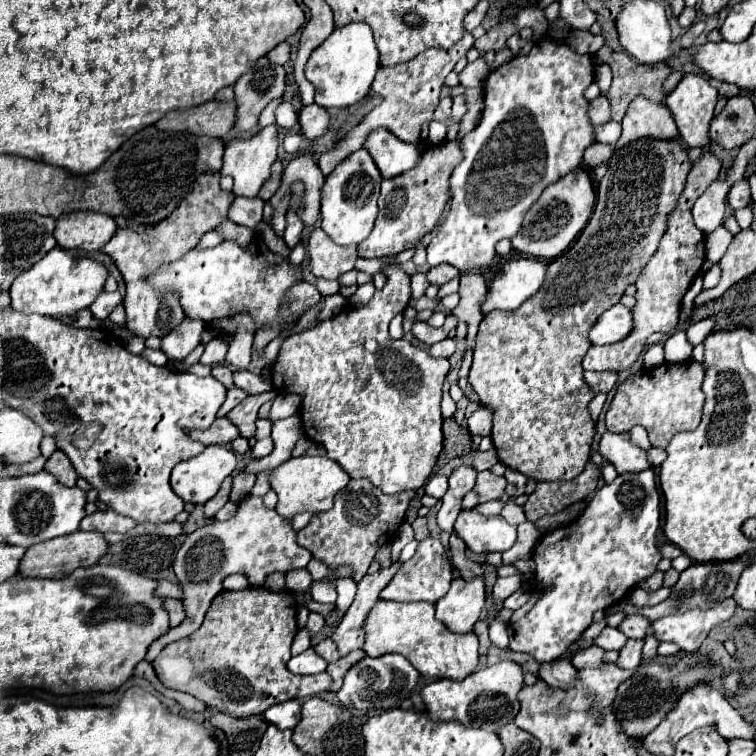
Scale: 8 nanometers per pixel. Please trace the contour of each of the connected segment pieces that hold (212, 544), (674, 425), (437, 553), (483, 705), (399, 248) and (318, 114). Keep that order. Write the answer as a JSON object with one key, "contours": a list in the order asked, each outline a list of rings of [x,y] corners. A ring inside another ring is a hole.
{"contours":[[[[250,496],[246,502],[238,506],[236,516],[232,516],[226,522],[214,522],[204,528],[198,528],[190,536],[186,536],[184,544],[180,546],[176,560],[174,560],[174,572],[184,588],[184,608],[186,608],[186,620],[170,628],[164,636],[160,636],[156,642],[150,644],[146,660],[154,662],[154,658],[162,652],[164,646],[170,642],[182,640],[196,632],[206,616],[206,610],[214,596],[222,590],[222,580],[230,574],[246,574],[250,580],[250,586],[264,586],[266,576],[274,572],[288,572],[294,568],[306,568],[312,554],[298,546],[296,532],[292,530],[290,520],[282,518],[276,510],[268,510],[258,496]]],[[[694,360],[680,364],[660,364],[656,368],[642,368],[622,382],[606,412],[606,428],[610,432],[628,432],[640,424],[646,428],[652,446],[666,448],[670,438],[682,430],[696,430],[704,406],[704,366]]],[[[424,538],[418,544],[416,554],[398,568],[398,572],[394,574],[390,584],[380,592],[380,598],[394,600],[394,602],[424,600],[424,602],[436,604],[448,592],[450,582],[452,582],[452,564],[450,564],[450,558],[448,558],[442,542],[438,538]]],[[[498,662],[494,666],[472,672],[466,680],[448,680],[440,678],[422,690],[422,698],[426,710],[440,720],[458,720],[464,726],[486,728],[490,732],[498,732],[504,724],[512,722],[520,710],[518,690],[524,686],[524,672],[516,662]],[[470,706],[470,714],[468,714]]],[[[444,140],[438,146],[430,146],[428,150],[422,152],[422,158],[418,160],[418,166],[414,166],[414,170],[398,176],[398,178],[390,178],[390,180],[382,180],[382,194],[378,200],[378,220],[376,226],[370,234],[370,238],[362,240],[358,244],[358,256],[360,258],[384,258],[384,256],[396,256],[412,246],[416,246],[420,242],[422,236],[426,236],[428,232],[434,230],[434,226],[438,224],[446,202],[450,198],[450,188],[448,188],[448,180],[450,174],[454,170],[454,166],[462,160],[462,148],[460,148],[460,140]]],[[[310,104],[304,106],[298,114],[298,122],[300,122],[300,130],[308,140],[316,140],[320,136],[326,134],[328,130],[328,114],[322,106],[318,104]]]]}

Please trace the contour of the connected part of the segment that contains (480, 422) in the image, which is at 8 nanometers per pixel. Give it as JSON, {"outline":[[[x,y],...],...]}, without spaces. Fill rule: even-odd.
{"outline":[[[478,406],[478,410],[468,418],[470,434],[488,436],[492,430],[492,416],[494,416],[494,410],[490,410],[488,406]]]}

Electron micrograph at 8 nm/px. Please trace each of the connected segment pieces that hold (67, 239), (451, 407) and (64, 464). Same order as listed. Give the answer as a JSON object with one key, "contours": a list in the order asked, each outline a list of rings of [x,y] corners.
{"contours":[[[[70,212],[56,220],[54,238],[64,250],[100,250],[117,230],[112,216],[98,212]]],[[[448,380],[444,382],[444,398],[442,398],[441,402],[441,412],[444,418],[450,418],[450,416],[454,416],[454,412],[456,412],[456,402],[450,398],[449,395],[450,383]]],[[[56,450],[44,464],[44,470],[54,474],[56,480],[64,486],[76,486],[76,480],[78,480],[78,474],[74,470],[74,466],[70,464],[70,460],[66,458],[66,454],[62,454],[62,450]]]]}

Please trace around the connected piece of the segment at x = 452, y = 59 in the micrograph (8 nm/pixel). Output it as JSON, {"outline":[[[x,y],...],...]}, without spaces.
{"outline":[[[466,32],[454,46],[450,46],[446,50],[444,48],[430,48],[424,50],[422,54],[418,54],[416,58],[402,62],[398,66],[380,68],[376,72],[372,90],[382,96],[382,104],[378,108],[374,108],[354,130],[350,130],[350,134],[346,134],[346,138],[342,138],[342,142],[338,142],[338,146],[334,146],[332,150],[328,150],[320,156],[318,166],[320,166],[322,174],[328,176],[346,156],[360,150],[366,136],[370,134],[370,130],[374,130],[378,126],[388,128],[402,142],[410,142],[410,144],[424,142],[428,136],[428,124],[434,120],[434,110],[440,102],[440,90],[444,86],[444,78],[452,72],[454,64],[462,56],[466,56],[466,52],[472,48],[472,44],[474,44],[474,36]]]}

